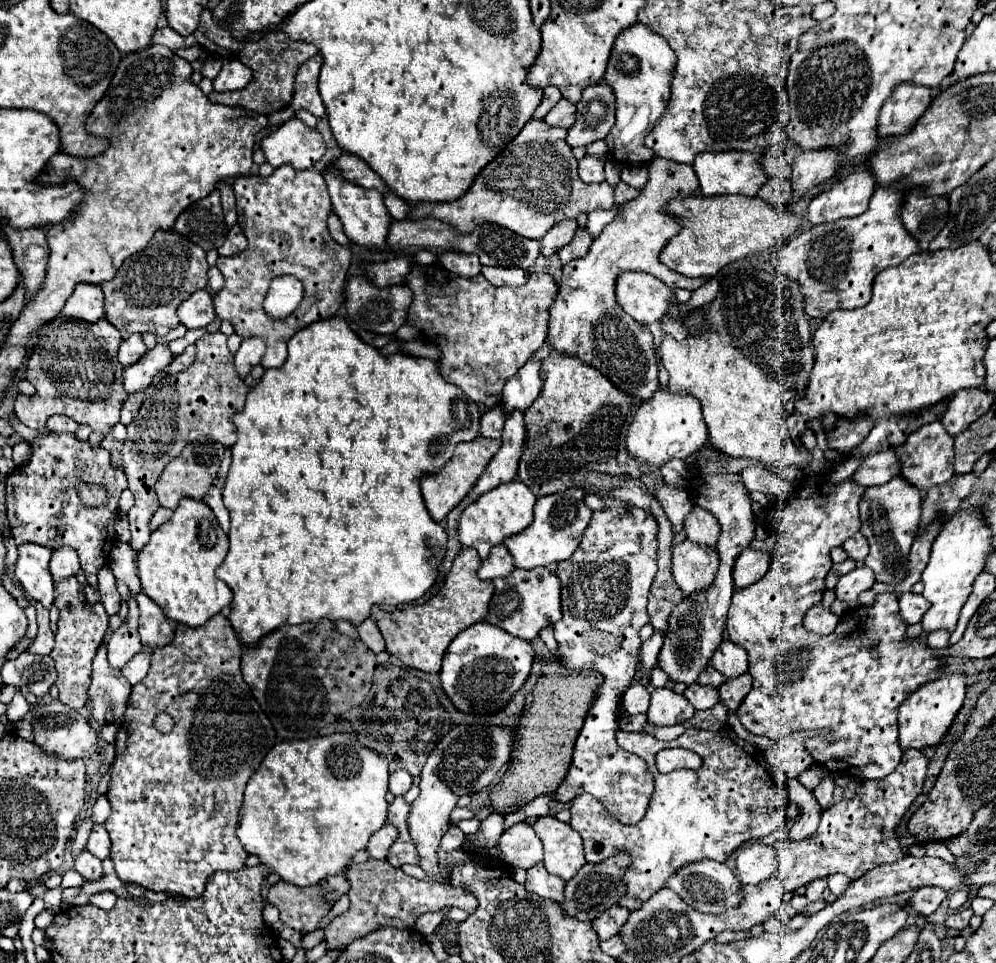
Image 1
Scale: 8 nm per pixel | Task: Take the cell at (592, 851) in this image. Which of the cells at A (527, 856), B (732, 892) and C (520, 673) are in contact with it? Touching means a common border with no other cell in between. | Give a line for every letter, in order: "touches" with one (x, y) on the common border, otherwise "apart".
A: apart
B: touches (693, 862)
C: apart

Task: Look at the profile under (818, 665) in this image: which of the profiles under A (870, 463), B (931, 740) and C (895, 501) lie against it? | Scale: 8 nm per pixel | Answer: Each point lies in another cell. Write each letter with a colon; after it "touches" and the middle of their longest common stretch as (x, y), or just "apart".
A: touches (858, 483)
B: touches (906, 700)
C: touches (859, 510)

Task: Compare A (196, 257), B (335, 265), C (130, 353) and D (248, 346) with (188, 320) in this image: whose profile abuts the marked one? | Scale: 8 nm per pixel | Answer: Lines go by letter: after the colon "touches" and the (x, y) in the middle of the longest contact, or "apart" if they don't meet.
A: touches (184, 300)
B: touches (213, 306)
C: apart
D: apart

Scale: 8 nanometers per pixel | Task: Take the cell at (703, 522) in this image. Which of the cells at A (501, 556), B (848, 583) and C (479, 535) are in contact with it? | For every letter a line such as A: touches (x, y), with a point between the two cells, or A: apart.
A: apart
B: apart
C: apart

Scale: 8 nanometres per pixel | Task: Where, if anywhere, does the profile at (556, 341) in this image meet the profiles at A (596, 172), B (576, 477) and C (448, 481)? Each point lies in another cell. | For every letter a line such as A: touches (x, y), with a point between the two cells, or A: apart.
A: apart
B: touches (598, 371)
C: apart

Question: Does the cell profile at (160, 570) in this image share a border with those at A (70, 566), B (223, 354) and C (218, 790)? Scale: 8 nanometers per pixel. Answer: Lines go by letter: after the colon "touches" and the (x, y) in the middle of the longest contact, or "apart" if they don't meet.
A: apart
B: touches (148, 541)
C: touches (199, 625)

